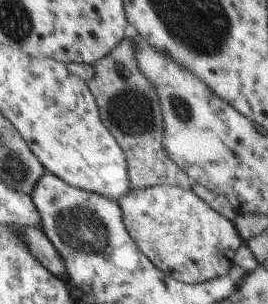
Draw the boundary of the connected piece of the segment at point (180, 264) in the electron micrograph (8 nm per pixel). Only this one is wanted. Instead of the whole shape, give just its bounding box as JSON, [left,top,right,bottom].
[118,185,241,284]

